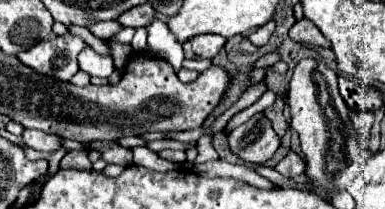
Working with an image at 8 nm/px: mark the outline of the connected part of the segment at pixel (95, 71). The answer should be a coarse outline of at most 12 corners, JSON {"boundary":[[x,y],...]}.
{"boundary":[[92,47],[78,53],[82,71],[108,77],[114,71],[110,57],[98,55]]}

